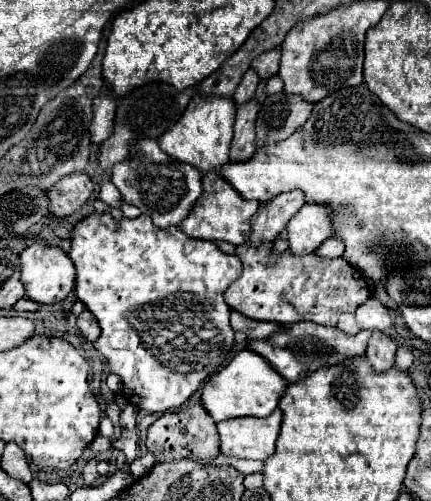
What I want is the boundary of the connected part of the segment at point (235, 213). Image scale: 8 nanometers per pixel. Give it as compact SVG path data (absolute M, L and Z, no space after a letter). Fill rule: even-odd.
M212 170L202 176L202 194L196 200L196 204L192 206L190 214L178 226L190 238L212 240L212 242L224 240L224 242L240 246L250 236L250 218L256 214L256 210L258 210L256 200L242 198L230 184L226 184L226 180L222 178L220 172Z

